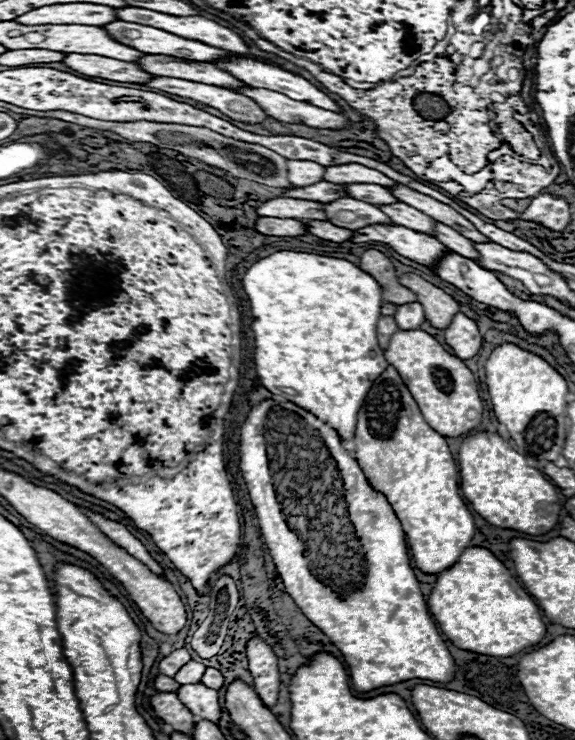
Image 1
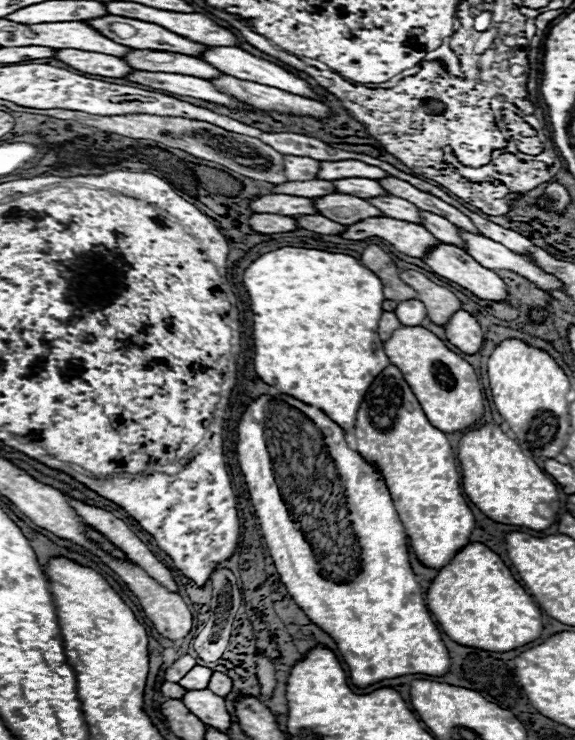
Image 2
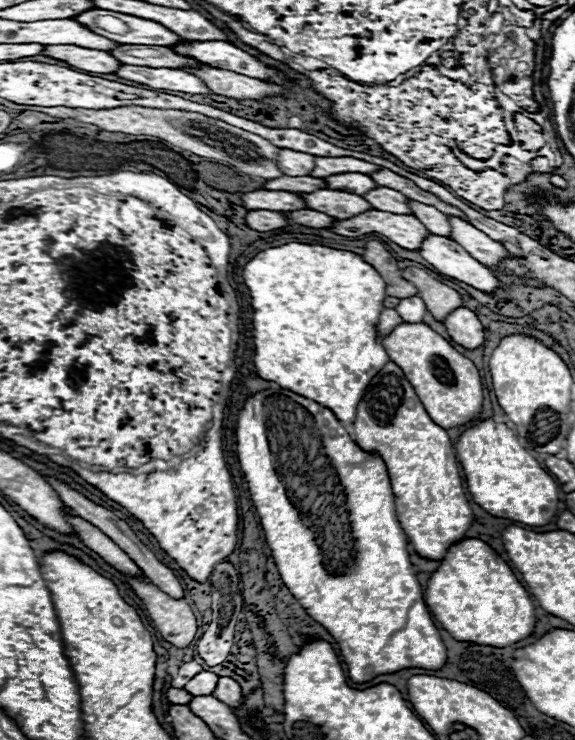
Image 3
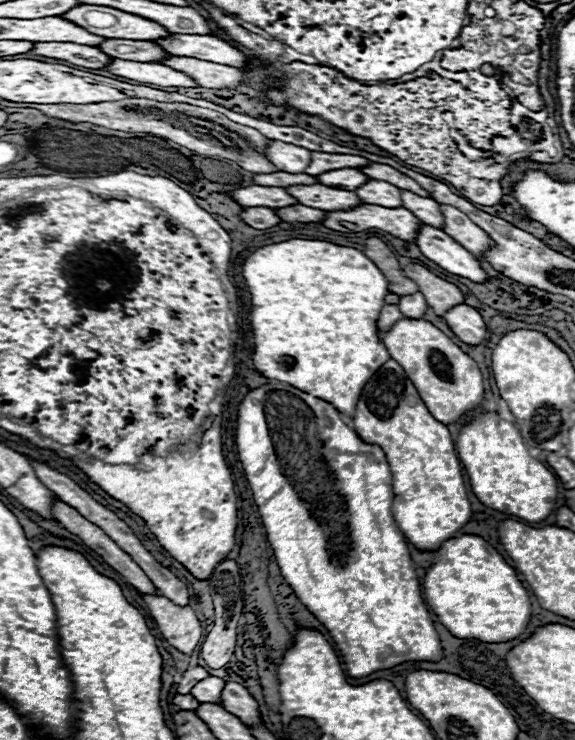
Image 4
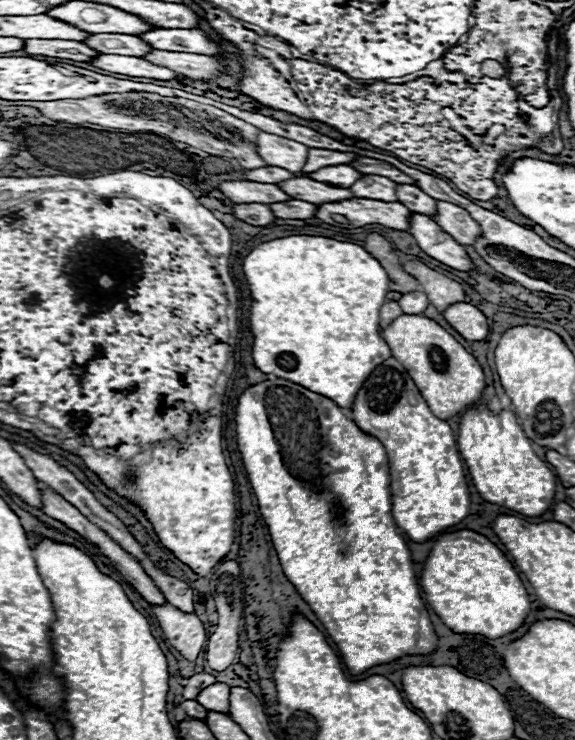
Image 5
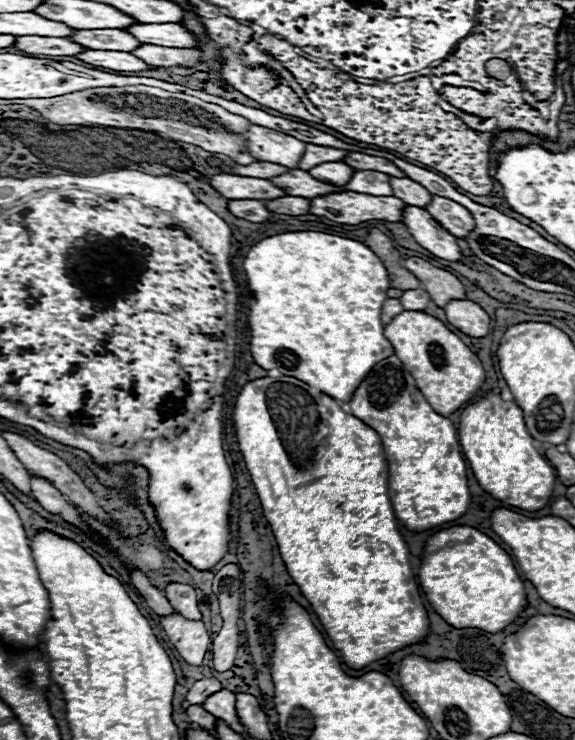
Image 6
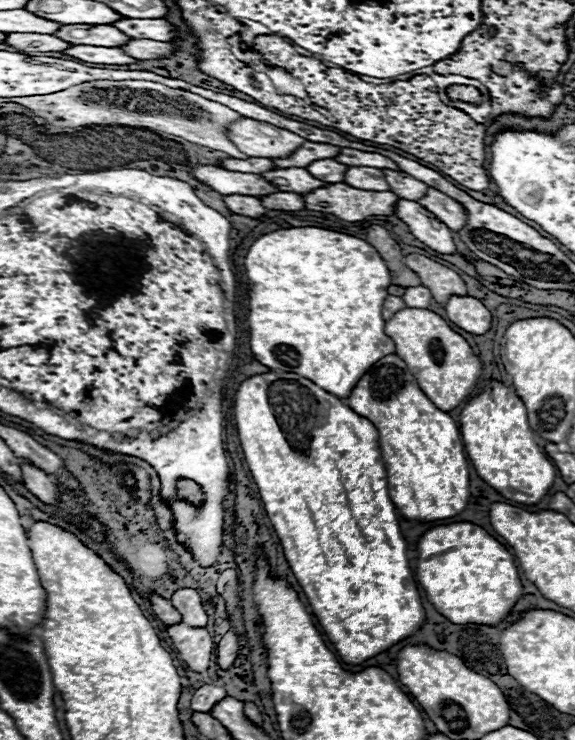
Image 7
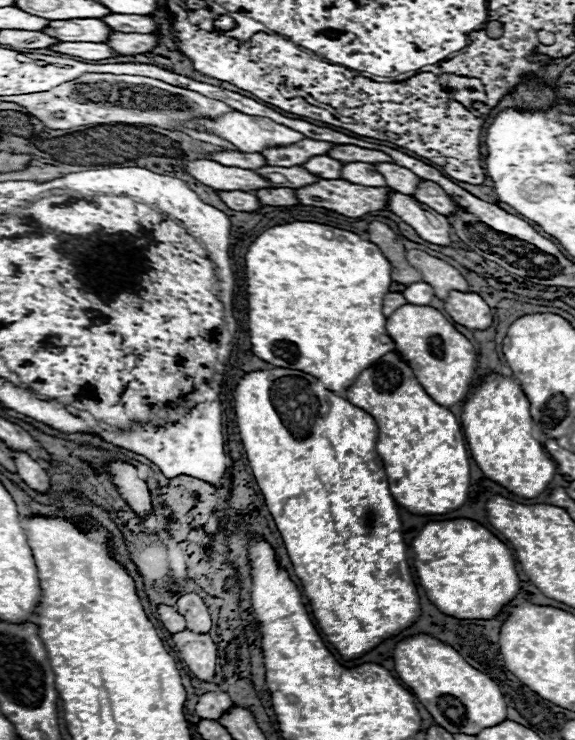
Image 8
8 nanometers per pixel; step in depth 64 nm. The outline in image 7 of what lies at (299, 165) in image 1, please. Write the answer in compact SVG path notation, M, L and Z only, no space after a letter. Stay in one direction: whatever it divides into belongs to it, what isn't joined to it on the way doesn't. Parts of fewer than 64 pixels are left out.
M238 118L234 124L228 128L230 140L246 154L246 156L260 156L260 158L276 158L276 156L288 156L294 152L304 138L272 126L272 124L262 124L258 120L250 118Z

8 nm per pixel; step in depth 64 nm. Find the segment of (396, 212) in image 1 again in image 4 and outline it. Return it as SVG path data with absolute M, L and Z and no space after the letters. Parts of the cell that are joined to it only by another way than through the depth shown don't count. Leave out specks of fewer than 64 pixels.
M368 180L360 188L356 188L358 196L362 196L362 202L368 204L380 204L386 208L402 206L400 200L400 188L394 188L392 184L386 184L382 180Z

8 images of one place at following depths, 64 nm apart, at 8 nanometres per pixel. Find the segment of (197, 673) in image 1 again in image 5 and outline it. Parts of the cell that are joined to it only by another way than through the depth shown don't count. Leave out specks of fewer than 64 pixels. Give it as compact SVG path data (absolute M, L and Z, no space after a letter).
M216 682L210 688L204 688L198 696L198 702L206 710L216 710L216 712L230 716L230 688L222 682Z

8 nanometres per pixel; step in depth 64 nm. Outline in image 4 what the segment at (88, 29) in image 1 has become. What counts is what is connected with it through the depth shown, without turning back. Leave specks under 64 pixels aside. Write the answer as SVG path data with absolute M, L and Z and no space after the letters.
M60 16L34 20L30 32L34 32L34 42L76 42L86 46L98 46L102 42L102 36L94 36Z

